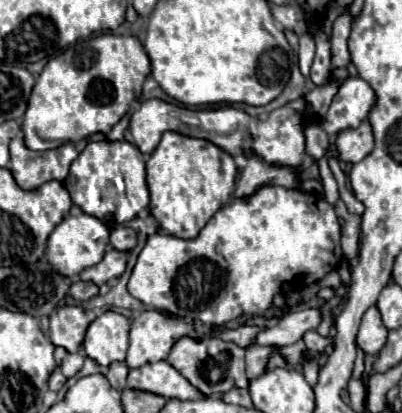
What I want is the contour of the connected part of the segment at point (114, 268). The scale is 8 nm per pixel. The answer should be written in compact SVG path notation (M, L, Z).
M108 249L104 253L104 259L88 269L84 269L84 273L80 273L82 281L92 281L98 287L120 277L126 269L126 253L124 251L116 251L116 249Z

